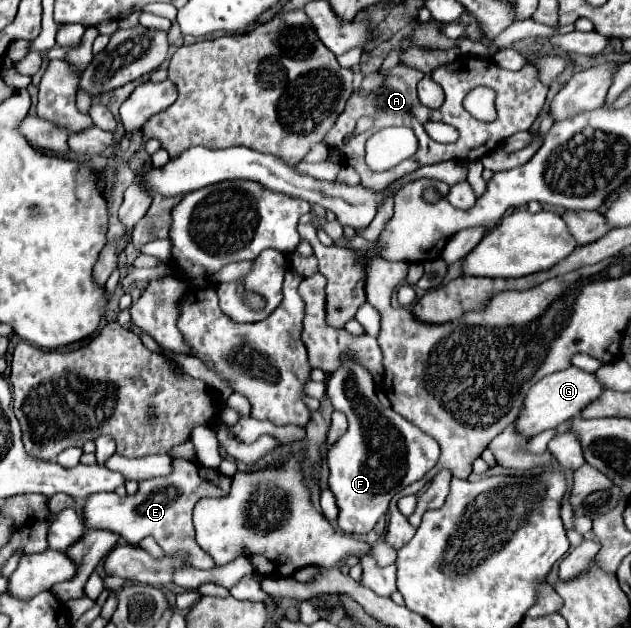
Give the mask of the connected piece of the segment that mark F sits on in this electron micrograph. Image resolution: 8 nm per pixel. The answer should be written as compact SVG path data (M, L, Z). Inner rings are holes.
M345 363L329 375L327 397L349 419L347 433L327 453L329 489L339 507L337 525L343 533L369 533L379 517L387 513L391 497L435 467L439 445L391 407L385 409L379 403L373 377L359 363Z

